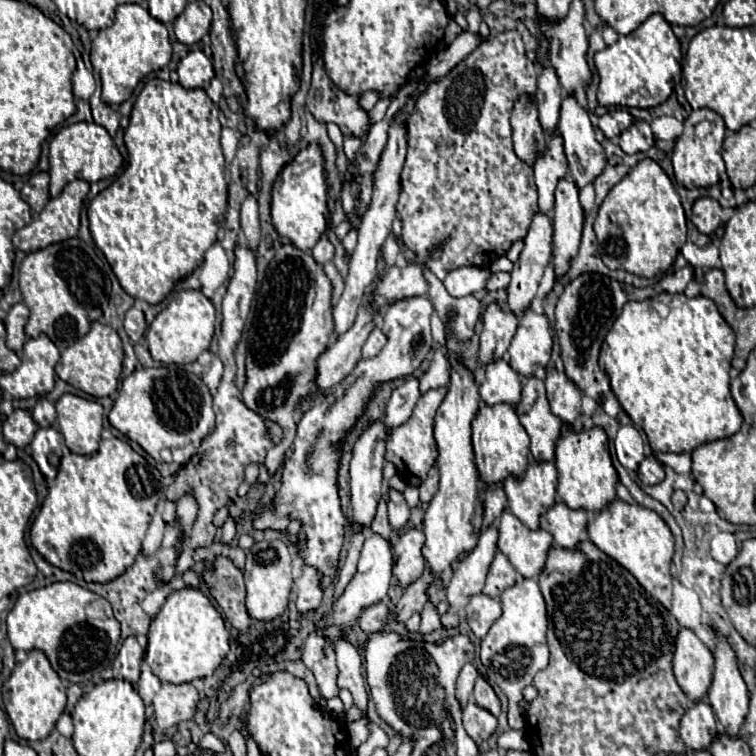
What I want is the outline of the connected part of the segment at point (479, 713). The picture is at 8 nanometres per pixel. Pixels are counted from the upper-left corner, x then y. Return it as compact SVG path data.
M469 701L469 705L463 711L463 725L465 725L467 735L473 741L483 743L497 729L497 719L489 711L485 711L485 709L477 707L473 701Z

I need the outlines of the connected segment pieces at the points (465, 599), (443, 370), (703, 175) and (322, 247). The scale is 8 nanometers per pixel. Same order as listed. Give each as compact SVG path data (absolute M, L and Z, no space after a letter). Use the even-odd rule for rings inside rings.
M485 529L479 537L477 549L473 549L473 553L465 561L459 563L459 567L455 569L455 573L447 585L449 611L445 615L441 615L443 627L447 627L447 629L459 627L459 623L461 623L459 611L461 611L461 607L465 607L469 603L469 599L475 593L483 591L485 575L493 561L495 549L497 549L497 529Z
M437 343L433 347L431 365L423 373L419 383L421 383L421 393L427 393L429 389L437 389L437 387L443 387L449 383L449 359L445 357L441 343Z
M699 109L693 111L687 119L685 119L685 131L683 135L677 139L675 149L673 149L671 162L675 169L675 179L679 185L693 189L693 187L711 187L718 185L720 190L722 187L732 186L726 173L725 163L721 159L721 145L726 137L727 127L723 117L717 115L711 109ZM701 121L709 121L711 123L711 133L707 133L703 139L699 139L695 135L695 127Z
M321 237L319 243L311 249L311 255L313 255L313 259L315 259L319 265L325 265L325 263L331 261L331 257L333 257L333 245L329 243L327 237Z

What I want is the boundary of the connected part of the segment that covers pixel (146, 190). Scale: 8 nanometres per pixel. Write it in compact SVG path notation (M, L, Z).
M151 79L139 93L129 127L125 131L125 145L129 163L125 171L101 191L87 209L89 229L97 247L107 257L121 287L133 299L159 304L173 291L175 283L193 273L203 263L205 251L217 241L217 231L227 211L227 181L225 159L219 145L221 123L215 103L197 89L181 87L179 83Z

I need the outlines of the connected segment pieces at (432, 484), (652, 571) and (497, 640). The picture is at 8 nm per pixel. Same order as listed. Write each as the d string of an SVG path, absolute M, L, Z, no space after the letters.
M433 467L429 471L429 477L419 487L419 491L421 491L421 503L429 503L431 501L431 497L437 491L437 483L439 483L439 473L437 473L437 467Z
M613 499L607 507L593 513L593 519L587 525L589 539L619 565L623 565L639 585L653 595L665 609L671 609L671 557L673 557L673 535L667 523L651 509L639 503L625 503Z
M519 577L515 585L501 593L503 615L491 625L487 637L481 641L479 659L483 663L487 679L491 679L509 699L509 727L525 727L525 711L517 705L523 697L521 691L531 685L537 671L549 663L549 649L545 641L547 633L547 609L539 585L535 579Z

